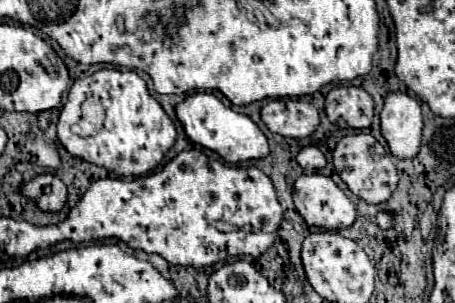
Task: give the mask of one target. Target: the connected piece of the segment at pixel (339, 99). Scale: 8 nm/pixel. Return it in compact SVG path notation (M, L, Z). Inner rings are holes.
M337 86L325 98L325 112L339 128L369 128L375 116L371 94L357 86Z

